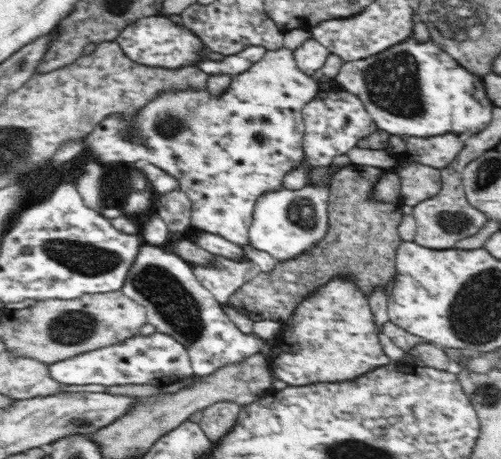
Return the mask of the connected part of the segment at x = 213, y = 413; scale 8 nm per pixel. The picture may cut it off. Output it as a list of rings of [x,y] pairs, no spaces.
[[[221,402],[211,405],[202,411],[201,420],[199,425],[205,432],[205,435],[217,443],[223,433],[231,431],[238,418],[240,407],[235,403]]]

